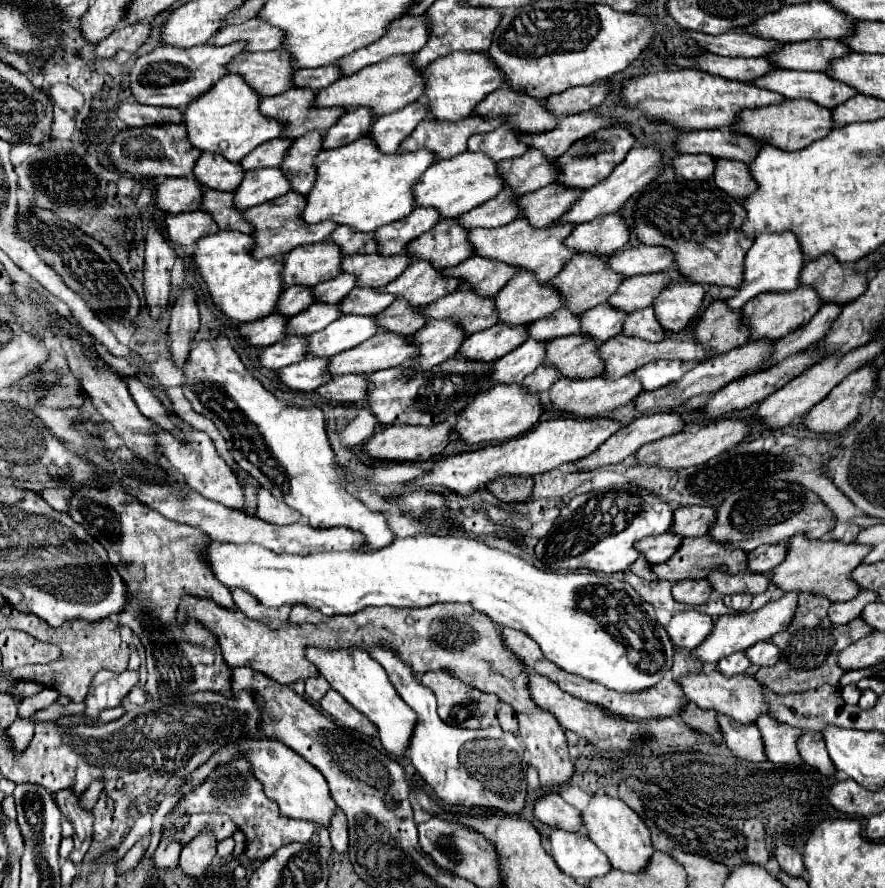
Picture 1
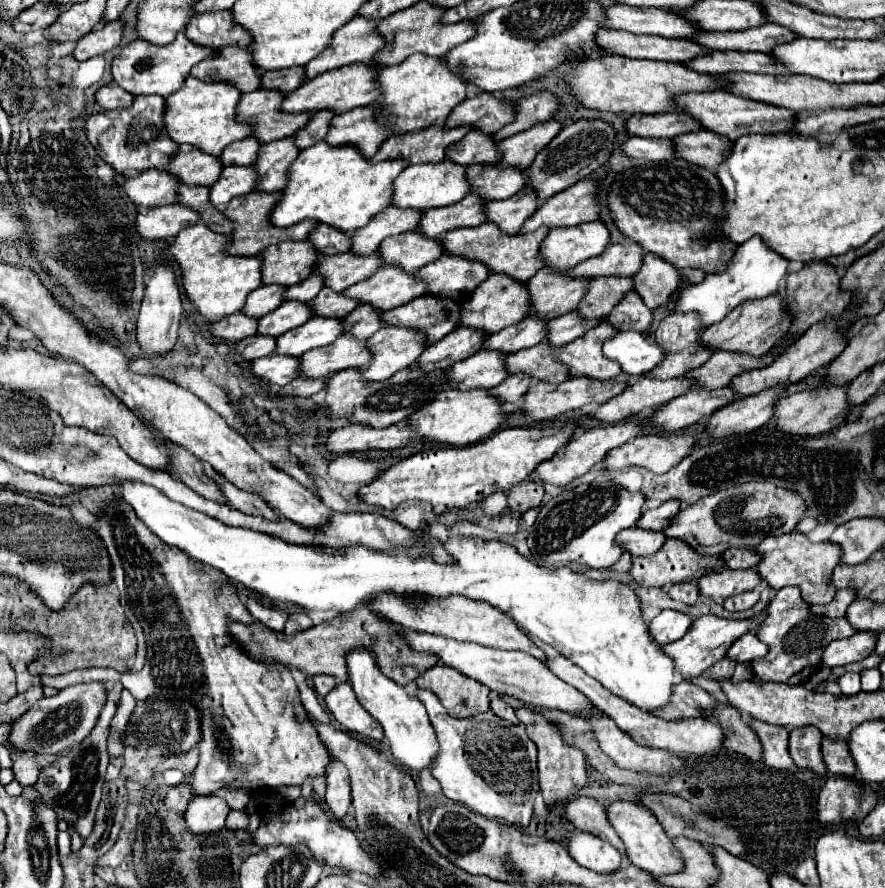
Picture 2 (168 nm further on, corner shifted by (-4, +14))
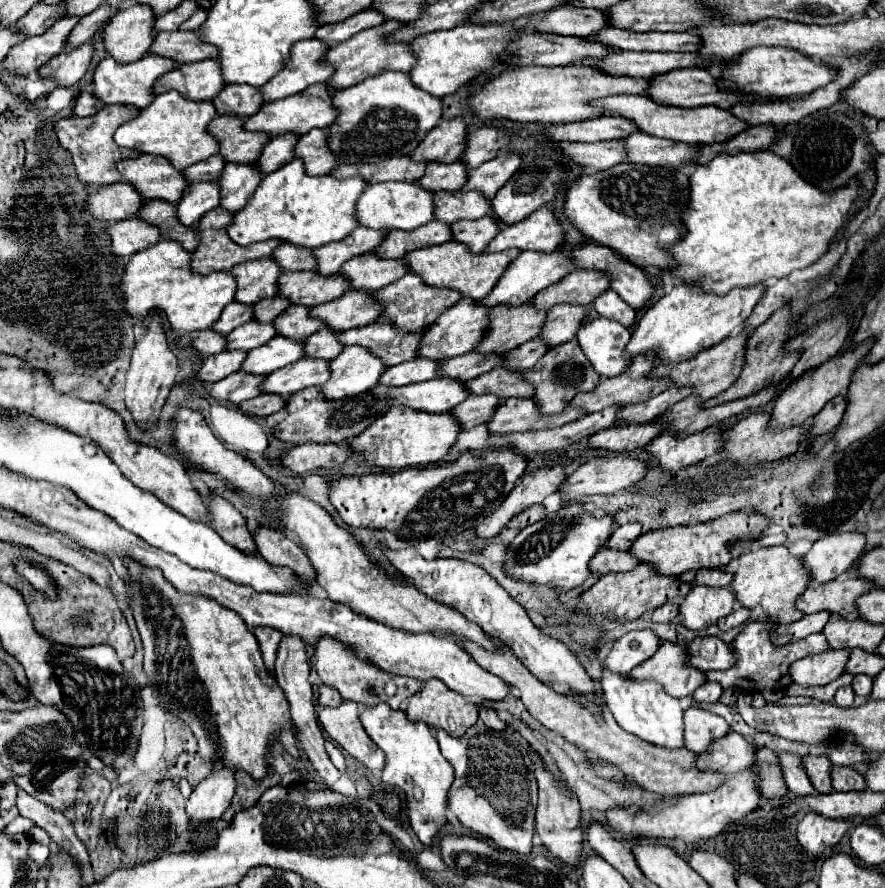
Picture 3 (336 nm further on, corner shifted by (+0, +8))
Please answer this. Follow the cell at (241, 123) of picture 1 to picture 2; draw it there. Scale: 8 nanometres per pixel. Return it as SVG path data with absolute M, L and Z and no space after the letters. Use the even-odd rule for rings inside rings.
M187 76L187 82L171 96L165 98L165 112L163 112L163 126L169 138L177 144L191 144L205 154L219 156L225 146L231 142L243 140L251 136L251 128L247 124L235 122L235 110L241 92L225 82L199 82L193 76Z

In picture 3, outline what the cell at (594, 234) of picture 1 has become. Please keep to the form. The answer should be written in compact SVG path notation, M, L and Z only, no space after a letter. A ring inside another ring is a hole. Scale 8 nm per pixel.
M555 250L551 254L543 254L543 252L521 252L511 264L509 268L505 270L505 274L501 276L501 280L497 282L497 286L493 288L493 292L489 296L483 298L481 304L491 304L491 306L497 306L497 304L523 304L523 302L529 302L537 292L545 290L547 286L559 282L561 278L565 278L571 270L575 268L573 264L573 258L569 254L565 254L563 250Z

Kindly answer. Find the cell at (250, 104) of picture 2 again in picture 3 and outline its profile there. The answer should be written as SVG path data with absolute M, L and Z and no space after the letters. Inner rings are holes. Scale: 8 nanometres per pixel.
M217 116L211 120L211 132L219 136L221 154L229 162L255 162L263 152L263 144L269 142L269 136L263 132L245 130L243 116Z

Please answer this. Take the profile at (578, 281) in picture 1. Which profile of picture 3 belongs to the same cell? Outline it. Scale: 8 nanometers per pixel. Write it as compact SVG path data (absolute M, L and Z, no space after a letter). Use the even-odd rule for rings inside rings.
M533 302L519 306L499 304L491 310L491 332L483 338L483 344L475 348L477 352L509 352L519 344L533 340L541 334L549 310L539 310Z

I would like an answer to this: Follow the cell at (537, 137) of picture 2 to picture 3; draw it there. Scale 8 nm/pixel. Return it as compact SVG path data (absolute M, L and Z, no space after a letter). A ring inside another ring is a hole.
M515 152L511 154L499 154L497 158L483 162L479 168L469 170L469 180L463 186L463 190L481 190L485 196L493 198L499 188L505 186L505 182L517 172L523 158Z

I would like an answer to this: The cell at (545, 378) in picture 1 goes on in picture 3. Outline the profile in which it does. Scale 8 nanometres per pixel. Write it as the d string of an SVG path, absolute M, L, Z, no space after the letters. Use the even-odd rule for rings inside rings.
M481 394L481 396L469 396L459 408L453 408L455 416L459 416L459 422L463 424L463 430L469 430L477 424L489 422L499 406L499 398L495 394Z

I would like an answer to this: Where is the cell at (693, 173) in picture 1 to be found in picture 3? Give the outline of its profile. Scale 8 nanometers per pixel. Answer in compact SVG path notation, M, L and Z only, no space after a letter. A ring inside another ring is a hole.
M623 140L593 142L593 144L571 142L563 146L563 152L571 156L575 162L583 166L591 166L595 170L609 170L627 160L627 148Z

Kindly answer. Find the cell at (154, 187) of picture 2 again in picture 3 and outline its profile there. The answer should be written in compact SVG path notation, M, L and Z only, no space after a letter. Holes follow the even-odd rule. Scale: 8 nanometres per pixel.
M117 182L109 186L101 186L95 196L89 196L87 206L95 218L107 222L119 222L131 216L137 216L143 208L143 198L135 190L133 184Z

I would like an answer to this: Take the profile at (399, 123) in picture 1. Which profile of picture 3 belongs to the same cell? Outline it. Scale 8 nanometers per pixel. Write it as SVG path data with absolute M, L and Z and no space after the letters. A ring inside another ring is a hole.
M315 128L307 134L303 134L295 146L295 158L307 160L307 174L309 176L319 176L319 174L331 174L339 160L327 148L327 132L329 128Z

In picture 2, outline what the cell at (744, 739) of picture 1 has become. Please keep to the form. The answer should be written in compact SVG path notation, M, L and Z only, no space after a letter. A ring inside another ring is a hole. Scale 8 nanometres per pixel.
M753 720L751 728L761 738L763 760L769 768L787 770L787 772L797 770L797 766L795 766L795 762L791 760L791 754L789 754L789 730L787 728L765 724L765 722L759 722L759 720Z

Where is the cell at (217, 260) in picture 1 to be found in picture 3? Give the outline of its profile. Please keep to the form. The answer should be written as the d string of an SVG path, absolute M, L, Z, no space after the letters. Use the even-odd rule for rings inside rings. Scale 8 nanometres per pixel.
M161 240L159 244L131 256L121 280L121 292L129 314L143 318L153 310L163 310L171 328L181 334L211 328L219 320L223 308L235 300L237 280L231 272L197 274L191 270L191 258L193 254L177 240Z

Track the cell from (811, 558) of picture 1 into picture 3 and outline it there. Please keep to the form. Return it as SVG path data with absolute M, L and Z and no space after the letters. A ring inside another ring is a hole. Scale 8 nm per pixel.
M769 546L769 548L759 548L755 552L747 552L731 560L731 564L727 564L725 570L735 574L731 588L741 606L755 608L759 604L763 606L769 618L775 618L781 624L803 618L803 612L795 608L795 600L811 586L811 574L809 568L803 564L803 560L793 556L787 550L787 546Z

